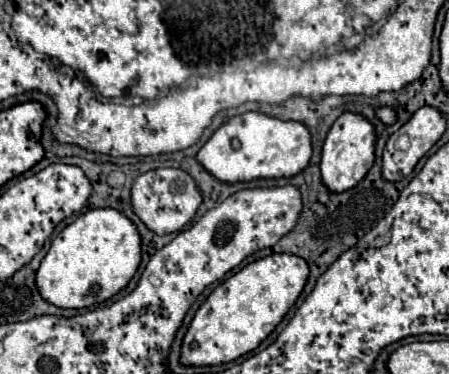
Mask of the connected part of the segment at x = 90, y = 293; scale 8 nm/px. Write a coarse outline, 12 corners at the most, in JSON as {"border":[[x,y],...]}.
{"border":[[89,210],[51,242],[37,290],[89,308],[141,262],[135,224]]}

